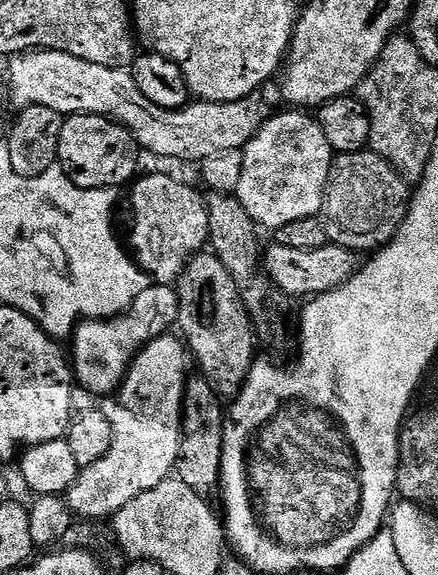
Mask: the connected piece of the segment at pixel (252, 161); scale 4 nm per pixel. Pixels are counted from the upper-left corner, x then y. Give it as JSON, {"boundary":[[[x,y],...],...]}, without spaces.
{"boundary":[[[297,109],[289,110],[291,111],[287,113],[281,113],[273,118],[271,118],[270,116],[264,122],[262,127],[259,128],[257,134],[253,135],[251,139],[249,139],[244,144],[241,181],[238,183],[238,189],[236,191],[239,199],[241,199],[243,204],[245,204],[247,209],[251,212],[251,216],[253,217],[255,222],[257,222],[260,226],[264,227],[265,225],[273,229],[276,228],[276,230],[287,227],[295,220],[316,218],[324,210],[327,178],[329,176],[330,170],[332,169],[332,164],[335,160],[335,153],[331,148],[331,145],[328,142],[328,139],[319,121],[314,116],[309,117],[308,115],[310,114],[308,112],[300,111]]]}

